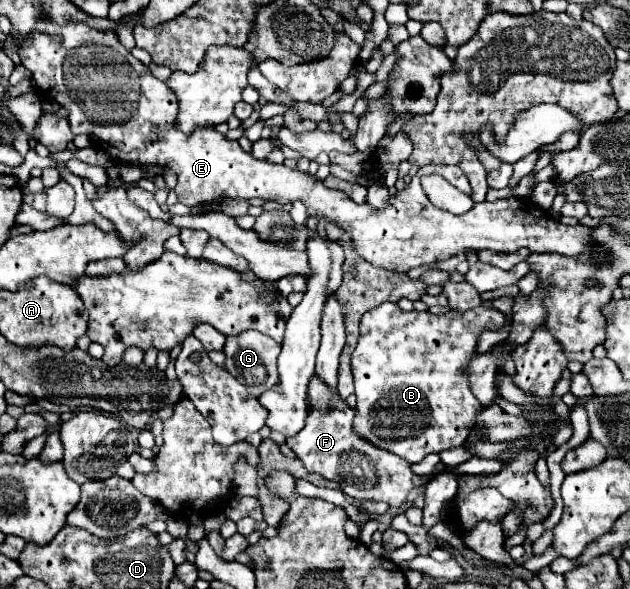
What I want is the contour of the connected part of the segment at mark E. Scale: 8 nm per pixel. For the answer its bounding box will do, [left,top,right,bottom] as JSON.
[16,19,614,271]

